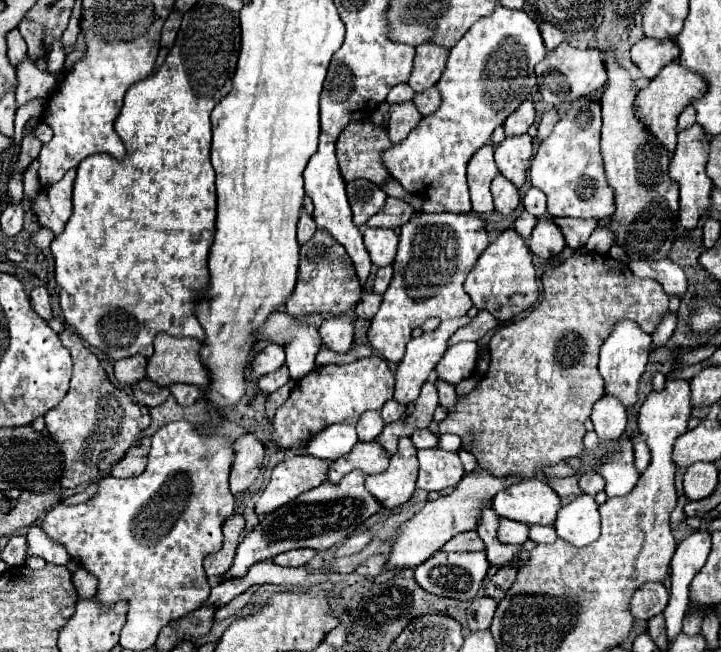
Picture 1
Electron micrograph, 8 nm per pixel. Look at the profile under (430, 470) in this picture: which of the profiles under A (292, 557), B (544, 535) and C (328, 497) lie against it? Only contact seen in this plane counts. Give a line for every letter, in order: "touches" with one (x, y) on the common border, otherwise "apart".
A: apart
B: apart
C: apart

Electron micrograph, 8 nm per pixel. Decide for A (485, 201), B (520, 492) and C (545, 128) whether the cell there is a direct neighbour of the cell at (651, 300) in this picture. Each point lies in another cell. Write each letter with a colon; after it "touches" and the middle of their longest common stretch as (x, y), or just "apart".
A: apart
B: touches (530, 477)
C: apart

